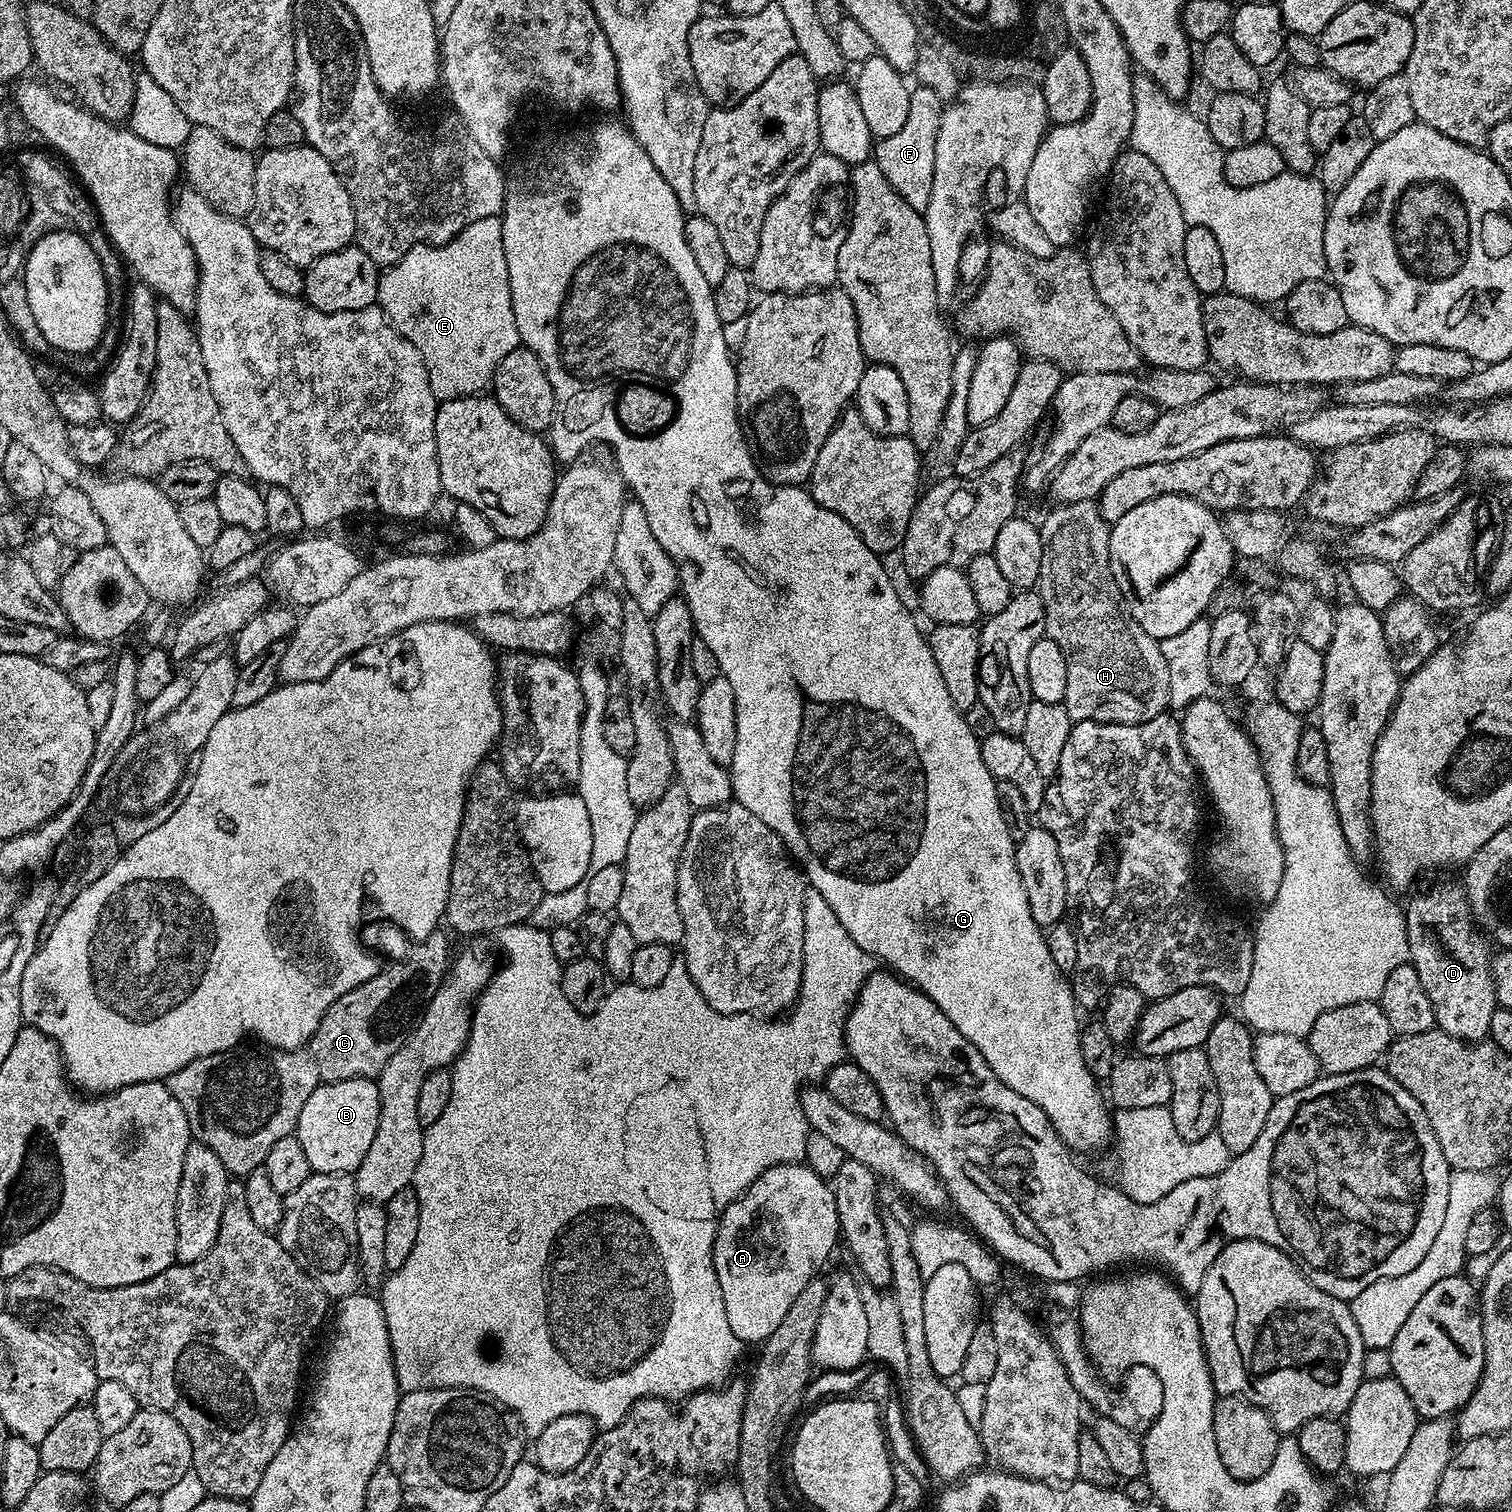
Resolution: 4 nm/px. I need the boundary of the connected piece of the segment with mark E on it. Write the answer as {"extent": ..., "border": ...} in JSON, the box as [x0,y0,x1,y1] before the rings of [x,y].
{"extent":[376,216,521,401],"border":[[[491,216],[482,218],[462,234],[458,234],[450,242],[445,244],[415,244],[402,259],[394,265],[391,265],[381,275],[378,294],[376,295],[379,307],[384,309],[388,315],[388,321],[396,327],[396,333],[402,338],[406,338],[422,354],[422,362],[426,362],[426,374],[430,378],[430,390],[435,394],[437,401],[453,400],[463,396],[474,396],[483,393],[489,387],[494,378],[494,370],[510,350],[521,347],[520,335],[518,334],[518,320],[514,318],[514,306],[512,305],[512,295],[510,294],[510,282],[508,281],[508,271],[506,270],[506,254],[502,246],[502,222],[500,216]]]}

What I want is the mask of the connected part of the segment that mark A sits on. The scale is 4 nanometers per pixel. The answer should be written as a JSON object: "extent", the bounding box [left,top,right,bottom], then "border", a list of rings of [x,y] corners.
{"extent":[712,1162,840,1345],"border":[[[803,1162],[779,1164],[763,1172],[763,1174],[720,1215],[720,1223],[716,1225],[716,1237],[714,1238],[714,1250],[712,1251],[714,1270],[718,1274],[718,1286],[722,1286],[722,1302],[726,1302],[726,1318],[730,1322],[730,1330],[734,1330],[736,1337],[738,1337],[741,1342],[748,1343],[749,1340],[750,1343],[756,1345],[759,1345],[766,1338],[770,1338],[770,1334],[774,1334],[775,1328],[782,1322],[782,1317],[786,1315],[786,1310],[790,1310],[790,1305],[794,1302],[794,1298],[798,1298],[798,1294],[802,1294],[802,1290],[806,1290],[806,1286],[811,1280],[817,1279],[819,1272],[816,1271],[827,1262],[828,1255],[835,1250],[836,1244],[838,1248],[838,1241],[840,1239],[838,1210],[834,1206],[834,1194],[832,1193],[831,1183],[829,1183],[825,1177],[814,1174],[814,1170],[810,1170],[808,1165]]]}

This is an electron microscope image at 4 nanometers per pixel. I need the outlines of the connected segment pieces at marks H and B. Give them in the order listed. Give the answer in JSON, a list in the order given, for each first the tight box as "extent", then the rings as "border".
[{"extent":[1038,500,1170,724],"border":[[[1083,500],[1053,507],[1053,512],[1039,525],[1042,538],[1042,570],[1038,591],[1046,618],[1047,639],[1062,646],[1066,654],[1066,694],[1064,708],[1072,721],[1093,720],[1107,724],[1141,724],[1155,716],[1165,715],[1170,694],[1170,669],[1162,658],[1160,641],[1156,640],[1130,615],[1122,590],[1110,570],[1110,525],[1102,518],[1099,503]]]},{"extent":[295,1078,380,1173],"border":[[[372,1078],[353,1080],[329,1080],[321,1082],[314,1094],[306,1098],[302,1114],[298,1114],[295,1135],[306,1150],[313,1172],[355,1173],[360,1167],[374,1134],[378,1134],[380,1117],[380,1086]]]}]

